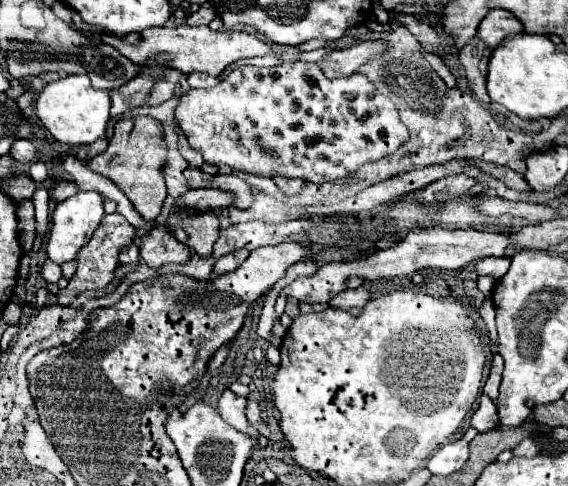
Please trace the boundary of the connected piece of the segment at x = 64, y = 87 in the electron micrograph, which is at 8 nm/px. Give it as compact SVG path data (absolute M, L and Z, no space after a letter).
M66 74L56 82L48 82L38 92L34 102L36 114L42 126L64 144L92 144L106 136L106 124L110 120L110 94L106 90L94 90L86 74Z

